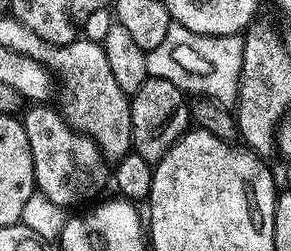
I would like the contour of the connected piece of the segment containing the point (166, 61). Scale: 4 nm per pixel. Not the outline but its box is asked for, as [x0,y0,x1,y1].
[146,23,242,107]

